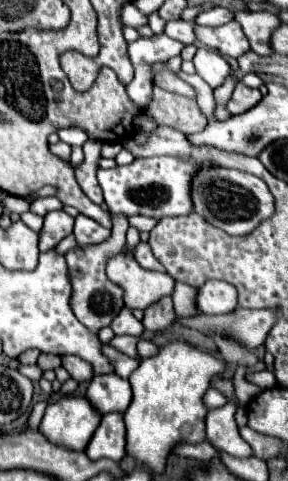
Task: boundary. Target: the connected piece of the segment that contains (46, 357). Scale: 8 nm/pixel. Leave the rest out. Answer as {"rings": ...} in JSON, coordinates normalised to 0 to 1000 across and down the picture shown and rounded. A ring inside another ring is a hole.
{"rings":[[[142,736],[128,748],[128,761],[156,773],[156,769],[191,769],[212,761],[212,744],[191,736]]]}

